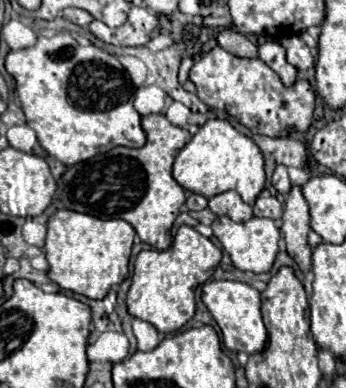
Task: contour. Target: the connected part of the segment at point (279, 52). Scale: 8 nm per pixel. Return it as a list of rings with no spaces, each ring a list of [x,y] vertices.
[[[268,41],[268,43],[260,45],[260,47],[258,47],[258,57],[260,57],[270,69],[274,69],[274,71],[280,75],[280,79],[284,81],[284,85],[292,85],[292,83],[296,81],[298,71],[296,71],[296,67],[292,67],[292,65],[286,61],[286,49],[284,49],[280,43]]]

